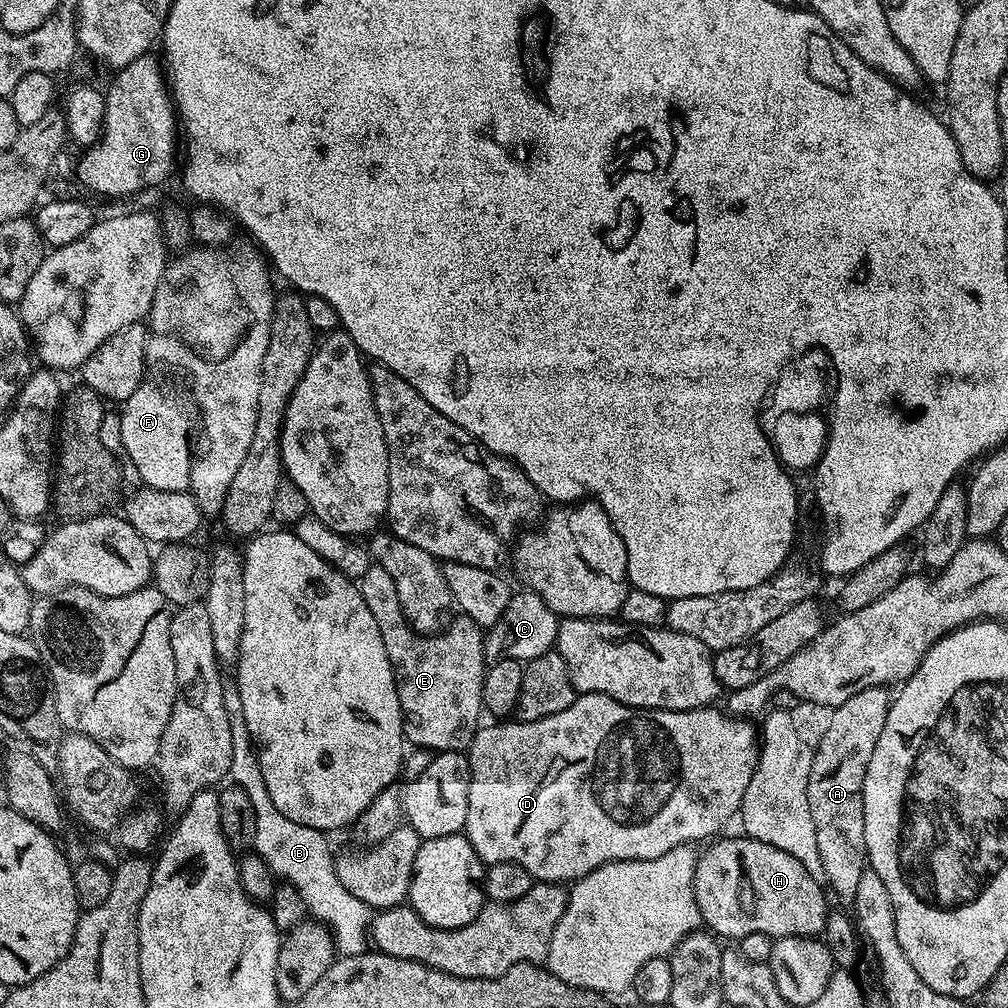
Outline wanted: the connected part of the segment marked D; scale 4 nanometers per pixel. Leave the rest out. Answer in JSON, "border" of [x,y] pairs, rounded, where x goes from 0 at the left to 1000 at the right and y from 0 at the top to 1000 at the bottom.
{"border":[[[581,687],[572,689],[571,695],[562,704],[554,704],[554,708],[546,708],[537,714],[488,716],[485,722],[477,721],[469,730],[462,746],[468,767],[459,828],[463,829],[481,858],[514,855],[522,859],[522,863],[526,863],[529,874],[557,879],[576,873],[578,869],[593,863],[598,857],[608,857],[611,853],[648,853],[657,851],[657,847],[665,843],[690,835],[687,833],[701,834],[711,828],[709,825],[725,810],[727,812],[733,807],[737,789],[740,788],[745,770],[750,764],[752,749],[752,726],[749,721],[746,723],[747,715],[742,712],[731,712],[718,704],[713,706],[712,703],[713,701],[703,700],[686,702],[680,706],[662,706],[656,702],[626,702],[603,690]]]}

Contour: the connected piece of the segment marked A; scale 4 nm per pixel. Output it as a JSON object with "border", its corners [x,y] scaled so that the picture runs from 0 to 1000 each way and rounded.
{"border":[[[880,682],[851,685],[847,692],[839,692],[826,704],[824,719],[807,745],[801,789],[803,806],[808,812],[812,845],[817,860],[817,871],[837,892],[844,895],[851,887],[851,874],[862,860],[859,843],[859,812],[857,811],[857,773],[859,760],[867,749],[867,740],[875,732],[879,708],[887,693]]]}

